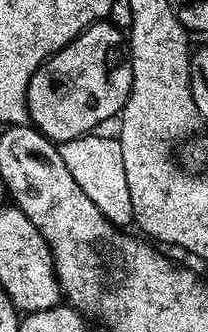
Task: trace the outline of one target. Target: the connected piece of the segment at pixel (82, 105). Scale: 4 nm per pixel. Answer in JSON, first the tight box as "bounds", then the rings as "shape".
{"bounds":[27,19,133,142],"shape":[[[104,19],[78,33],[29,79],[27,115],[30,124],[53,142],[77,139],[98,130],[102,121],[118,118],[132,86],[133,71],[124,34]]]}

